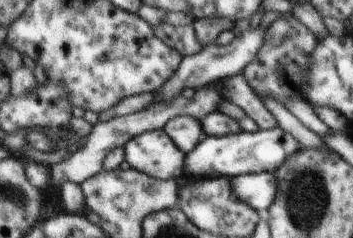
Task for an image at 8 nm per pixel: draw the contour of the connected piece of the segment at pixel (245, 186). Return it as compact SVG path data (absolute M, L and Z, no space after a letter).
M274 172L242 174L231 179L231 186L238 199L251 205L260 219L269 217L269 207L273 205L277 192Z

